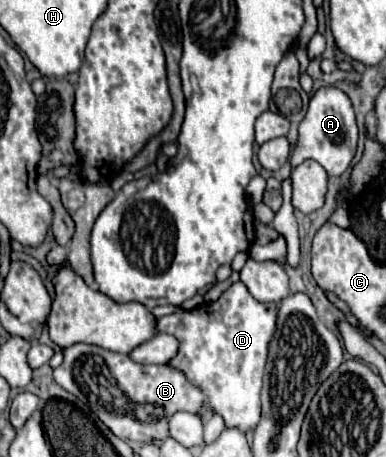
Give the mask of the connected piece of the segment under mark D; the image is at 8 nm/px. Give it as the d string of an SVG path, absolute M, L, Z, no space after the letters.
M233 283L217 301L203 303L197 309L159 317L159 331L175 335L181 343L179 357L175 357L175 361L171 361L171 365L175 369L187 373L187 377L191 377L191 381L195 381L207 393L207 405L225 419L227 427L235 425L243 431L249 431L259 423L261 379L263 379L263 369L265 369L265 361L267 361L267 353L269 353L269 343L275 335L277 303L255 301L243 283Z

